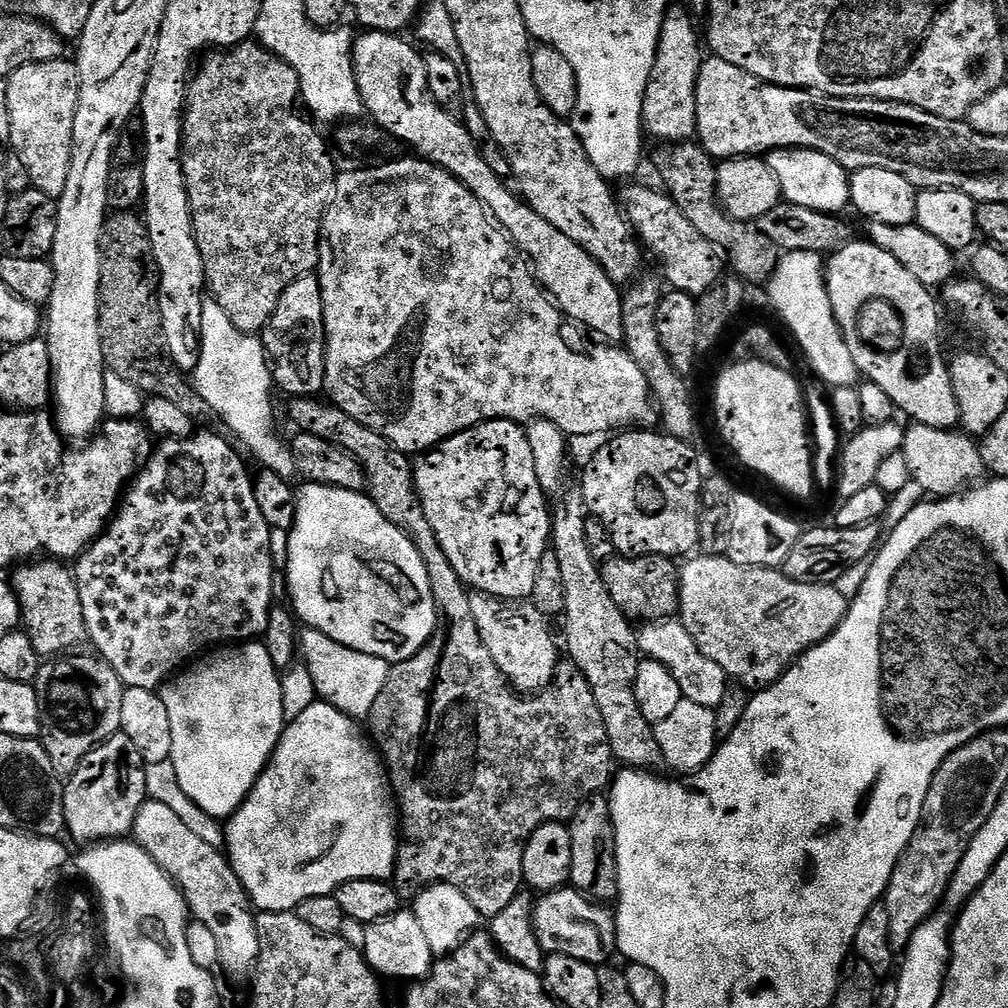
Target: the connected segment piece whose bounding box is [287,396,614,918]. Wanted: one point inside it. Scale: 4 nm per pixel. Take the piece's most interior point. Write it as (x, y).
(475, 768)

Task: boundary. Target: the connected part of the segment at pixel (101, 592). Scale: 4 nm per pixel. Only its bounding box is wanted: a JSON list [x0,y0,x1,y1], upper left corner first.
[74,430,277,689]

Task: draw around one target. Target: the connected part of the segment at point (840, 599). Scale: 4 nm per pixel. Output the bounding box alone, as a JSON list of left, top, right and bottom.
[678,554,850,690]

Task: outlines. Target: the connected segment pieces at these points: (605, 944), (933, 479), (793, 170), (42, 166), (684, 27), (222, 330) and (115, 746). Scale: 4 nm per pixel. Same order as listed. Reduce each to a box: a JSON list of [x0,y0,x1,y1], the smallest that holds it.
[[532,886,617,966],[902,423,985,497],[766,148,850,214],[7,59,80,198],[642,7,702,145],[194,298,296,481],[64,730,149,846]]

